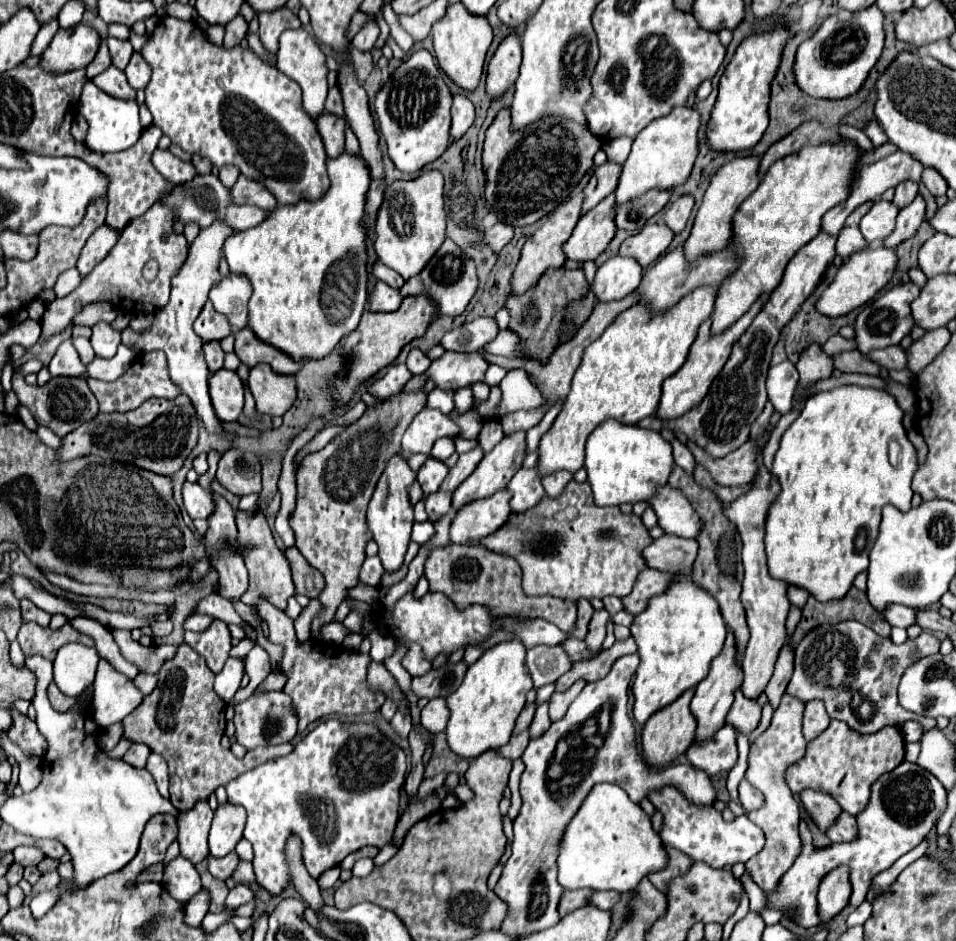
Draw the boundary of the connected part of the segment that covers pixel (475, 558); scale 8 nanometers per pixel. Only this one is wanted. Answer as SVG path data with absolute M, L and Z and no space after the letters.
M449 544L447 548L433 550L425 562L425 576L429 580L429 590L453 596L461 608L465 608L465 604L489 604L495 614L545 618L565 634L573 630L577 620L577 606L571 600L557 600L555 596L525 596L521 590L521 566L513 558L489 552L481 546Z

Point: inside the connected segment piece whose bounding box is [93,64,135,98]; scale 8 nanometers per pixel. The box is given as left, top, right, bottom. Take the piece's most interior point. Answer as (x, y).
(113, 81)

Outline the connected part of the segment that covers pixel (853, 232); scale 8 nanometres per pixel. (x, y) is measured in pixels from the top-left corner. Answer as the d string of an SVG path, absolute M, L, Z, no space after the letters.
M865 202L865 204L857 206L851 212L851 216L845 221L837 238L837 255L843 258L843 260L849 258L853 252L859 252L859 250L863 250L867 246L865 238L859 232L859 220L861 220L861 216L865 212L869 212L871 206L873 206L873 202Z

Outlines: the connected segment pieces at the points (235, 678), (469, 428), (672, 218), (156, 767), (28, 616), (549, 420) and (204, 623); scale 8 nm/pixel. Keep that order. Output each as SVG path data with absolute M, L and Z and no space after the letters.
M229 658L223 666L223 670L215 676L215 692L229 702L233 694L237 692L241 678L245 674L245 658Z
M453 408L453 412L449 414L449 418L459 426L459 438L477 438L483 422L479 422L479 416L475 410L469 410L465 414L457 412L457 408Z
M683 194L679 196L677 202L671 204L671 208L665 212L665 222L669 224L669 228L677 234L685 228L689 216L691 216L691 210L695 206L695 198L691 194Z
M153 752L149 756L145 768L153 774L153 778L157 782L157 790L161 792L161 796L169 798L169 772L167 772L167 762L163 760L163 756L159 756L159 754Z
M23 598L21 600L21 616L23 616L23 622L37 622L41 626L49 626L49 620L51 620L51 614L47 614L45 610L37 608L29 598Z
M560 399L559 402L551 410L547 412L547 418L543 418L537 426L533 426L531 430L525 432L525 440L527 440L527 452L535 452L537 450L537 440L551 428L557 414L560 412L563 404L563 399Z
M193 614L184 622L184 629L194 632L206 630L213 622L213 618L206 614Z

